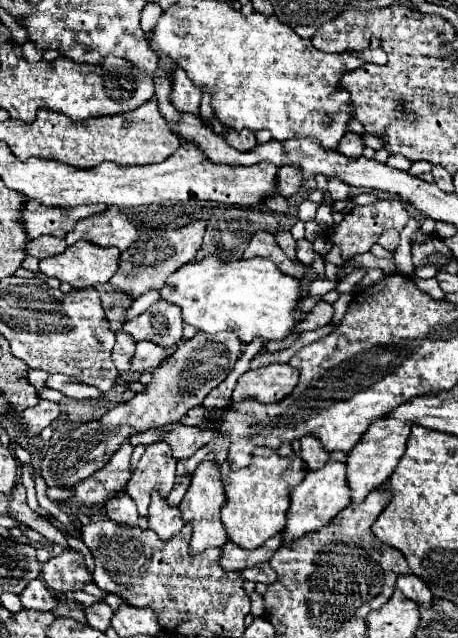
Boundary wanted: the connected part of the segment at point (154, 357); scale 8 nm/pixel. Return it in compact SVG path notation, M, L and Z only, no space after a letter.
M140 341L140 343L136 343L136 353L134 353L134 357L132 357L132 371L138 371L138 373L142 373L142 371L152 371L152 369L156 369L158 365L160 365L160 361L164 359L164 357L168 357L168 355L172 355L174 353L174 349L176 347L170 347L170 349L164 349L164 347L160 347L160 345L156 345L156 343L150 343L150 341Z

